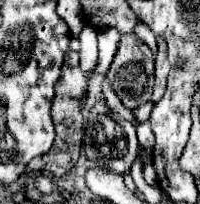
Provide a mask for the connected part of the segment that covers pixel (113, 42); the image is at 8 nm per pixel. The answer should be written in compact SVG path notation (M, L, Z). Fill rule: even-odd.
M106 27L106 29L100 29L98 31L98 61L96 61L96 67L92 69L92 73L88 75L88 79L92 79L92 75L104 75L116 55L116 49L118 49L118 43L120 43L120 33L112 27Z

